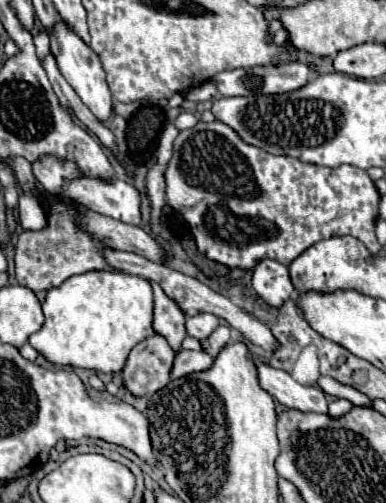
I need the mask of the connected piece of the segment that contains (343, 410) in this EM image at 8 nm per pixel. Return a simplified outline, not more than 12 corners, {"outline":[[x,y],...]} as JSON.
{"outline":[[335,398],[329,404],[333,418],[347,414],[353,402],[345,398]]}

